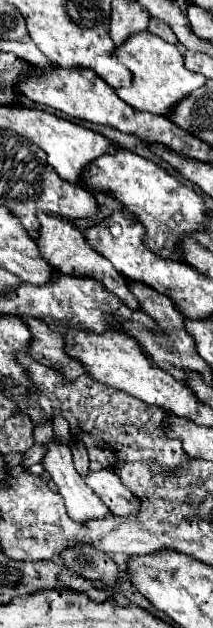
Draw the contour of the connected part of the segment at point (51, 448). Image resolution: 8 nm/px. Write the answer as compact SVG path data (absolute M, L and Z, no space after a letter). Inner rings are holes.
M46 421L44 425L36 425L36 427L34 427L34 443L38 443L38 445L44 447L46 453L44 453L44 457L42 457L42 467L46 469L46 473L50 475L50 479L56 483L58 493L64 497L68 515L70 515L74 521L84 523L84 521L90 521L90 519L102 519L102 517L110 515L110 509L106 509L106 505L102 503L102 499L98 499L98 495L94 495L94 491L82 481L80 473L74 469L70 447L68 447L68 445L62 445L62 443L56 439L56 433L54 433L54 429L52 429L52 421Z

